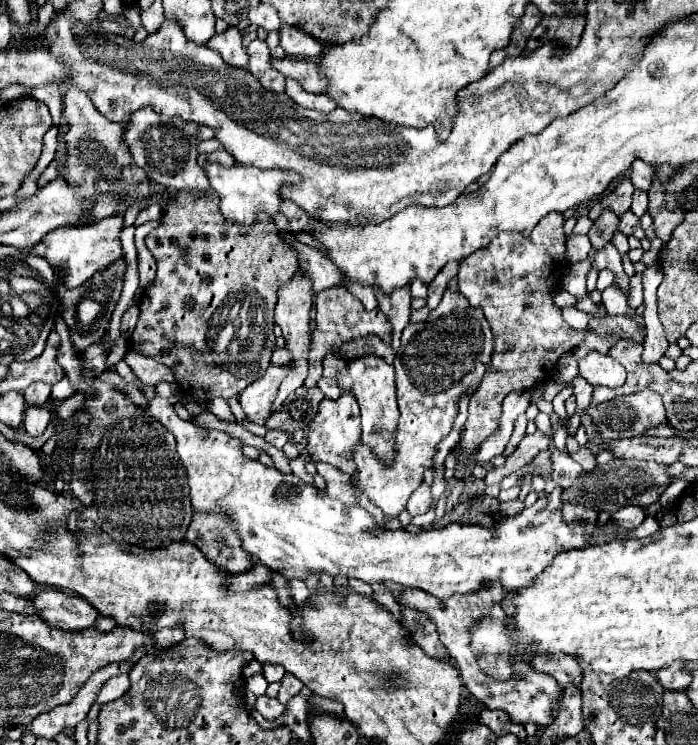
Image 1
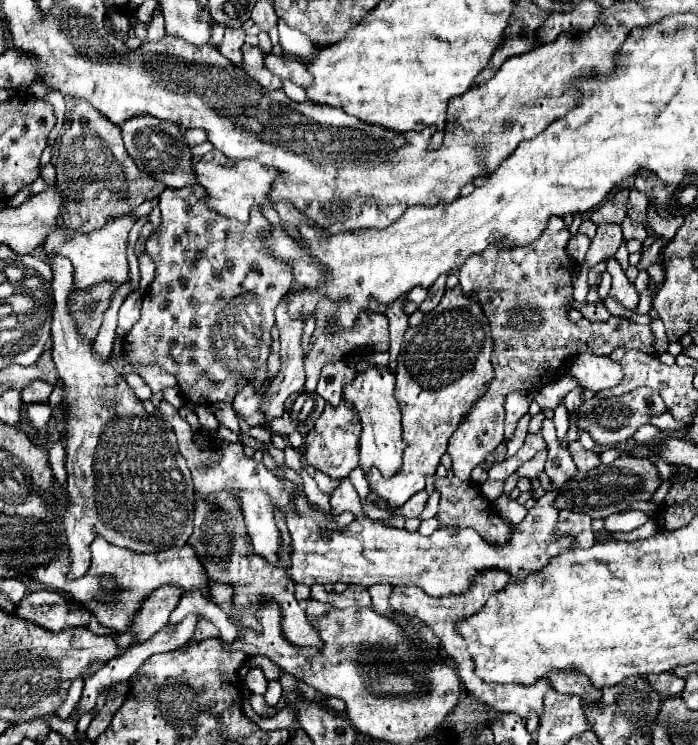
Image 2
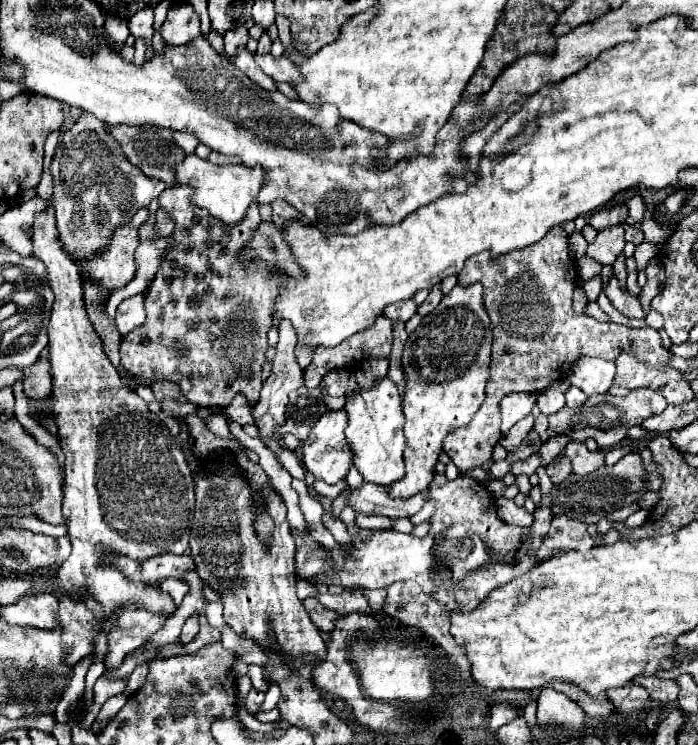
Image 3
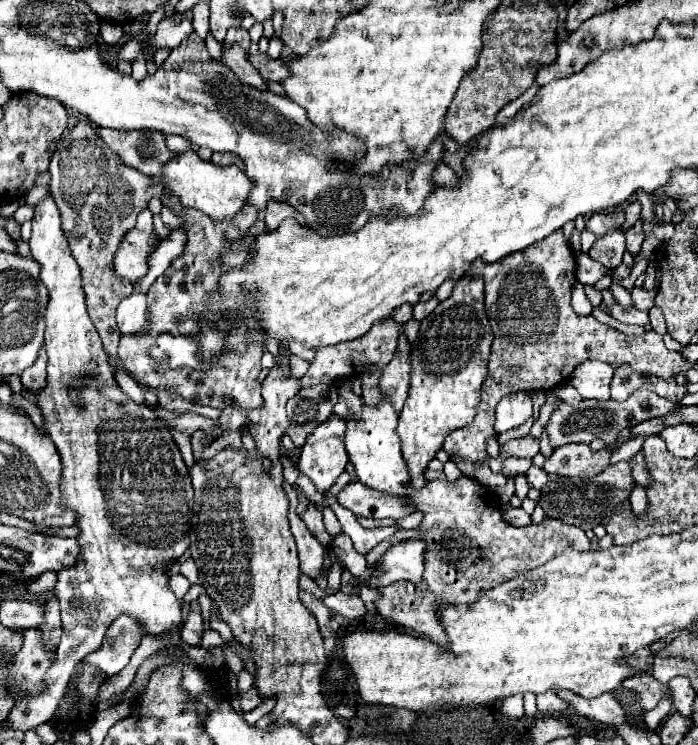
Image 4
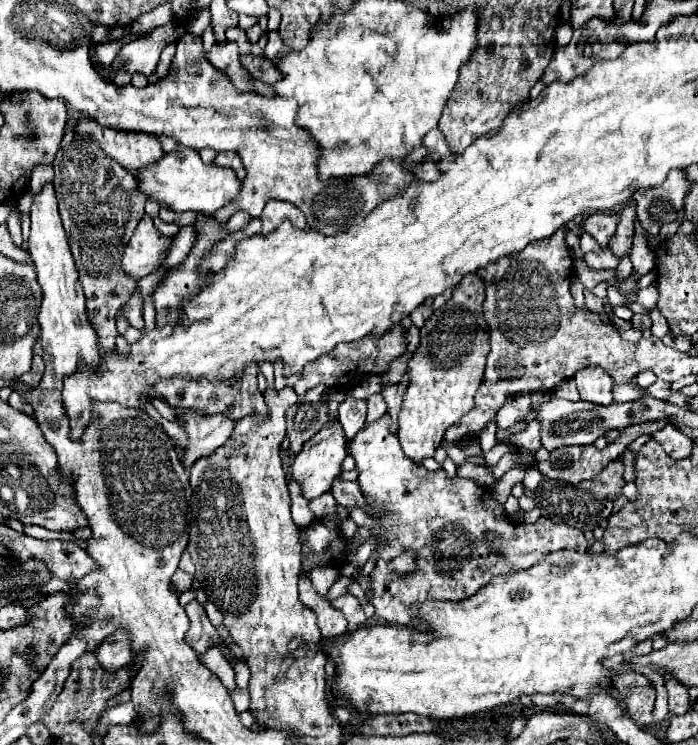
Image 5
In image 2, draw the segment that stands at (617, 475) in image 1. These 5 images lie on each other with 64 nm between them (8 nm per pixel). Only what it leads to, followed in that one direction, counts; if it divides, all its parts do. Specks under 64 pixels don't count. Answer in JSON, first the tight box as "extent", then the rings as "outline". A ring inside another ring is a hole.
{"extent":[556,456,660,520],"outline":[[[622,456],[610,466],[600,464],[598,468],[594,468],[586,474],[578,472],[576,476],[572,476],[558,490],[556,508],[558,510],[580,512],[580,514],[592,516],[592,520],[606,518],[614,512],[622,512],[624,508],[628,508],[636,500],[650,500],[658,486],[660,486],[658,472],[656,472],[656,466],[650,460],[636,458],[636,456]]]}

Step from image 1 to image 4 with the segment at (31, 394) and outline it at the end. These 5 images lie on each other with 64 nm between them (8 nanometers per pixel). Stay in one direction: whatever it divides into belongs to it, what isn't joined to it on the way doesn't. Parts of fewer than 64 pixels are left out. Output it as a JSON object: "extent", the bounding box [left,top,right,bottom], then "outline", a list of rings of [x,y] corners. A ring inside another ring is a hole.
{"extent":[20,348,46,392],"outline":[[[40,348],[38,358],[32,364],[32,368],[28,368],[20,374],[24,388],[28,388],[30,392],[38,392],[44,386],[44,372],[46,372],[46,352],[44,352],[44,348]]]}

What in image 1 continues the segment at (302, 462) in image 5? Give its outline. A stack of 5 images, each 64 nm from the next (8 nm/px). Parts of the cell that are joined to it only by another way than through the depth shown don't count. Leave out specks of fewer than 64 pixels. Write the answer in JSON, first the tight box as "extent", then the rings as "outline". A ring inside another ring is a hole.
{"extent":[308,394,360,474],"outline":[[[342,394],[338,400],[322,400],[320,404],[320,412],[318,416],[312,420],[310,424],[310,432],[308,432],[308,454],[314,462],[328,462],[330,466],[346,472],[346,474],[354,474],[356,464],[352,460],[354,454],[354,446],[360,442],[360,410],[356,400],[352,400],[352,396]]]}

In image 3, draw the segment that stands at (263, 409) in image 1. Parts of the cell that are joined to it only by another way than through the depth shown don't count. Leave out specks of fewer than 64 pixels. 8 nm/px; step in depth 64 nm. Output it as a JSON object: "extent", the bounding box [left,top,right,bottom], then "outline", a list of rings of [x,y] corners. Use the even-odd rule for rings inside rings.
{"extent":[224,396,254,426],"outline":[[[234,396],[234,400],[230,402],[230,406],[226,406],[224,412],[232,422],[238,422],[240,426],[254,424],[252,408],[248,408],[248,404],[244,404],[244,396]]]}

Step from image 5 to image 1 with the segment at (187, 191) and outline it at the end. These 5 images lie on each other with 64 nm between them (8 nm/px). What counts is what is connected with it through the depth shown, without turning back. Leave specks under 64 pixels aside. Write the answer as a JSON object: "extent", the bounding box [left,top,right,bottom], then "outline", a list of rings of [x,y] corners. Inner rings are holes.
{"extent":[204,164,300,226],"outline":[[[208,164],[204,166],[204,174],[210,180],[212,190],[220,198],[220,212],[226,220],[232,220],[240,226],[252,226],[258,212],[266,212],[268,216],[274,216],[280,212],[280,186],[282,184],[298,184],[300,176],[290,170],[262,170],[256,166],[230,166],[224,168],[220,164]]]}

